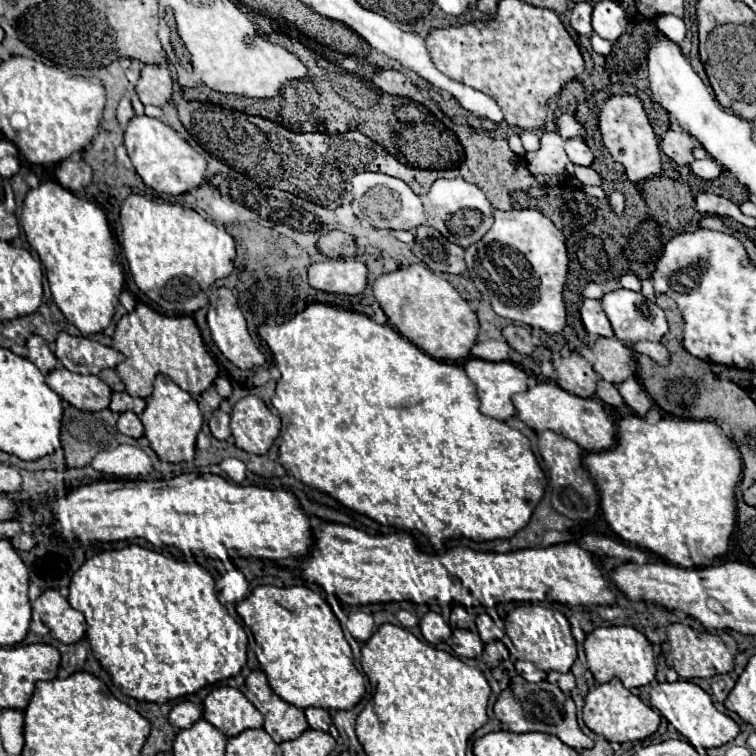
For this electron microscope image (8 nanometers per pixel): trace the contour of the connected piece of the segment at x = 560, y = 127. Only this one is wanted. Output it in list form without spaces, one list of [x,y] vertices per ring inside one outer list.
[[[562,112],[560,116],[554,116],[554,126],[556,126],[556,132],[568,140],[568,138],[578,138],[578,140],[584,140],[588,138],[588,132],[584,128],[584,124],[580,124],[572,114],[566,114]]]

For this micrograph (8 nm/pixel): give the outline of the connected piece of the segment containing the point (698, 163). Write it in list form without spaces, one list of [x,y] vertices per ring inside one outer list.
[[[712,158],[694,160],[694,162],[690,164],[690,168],[692,168],[692,172],[694,172],[698,178],[702,178],[702,180],[712,180],[712,178],[718,178],[718,176],[720,176],[720,172],[722,172],[720,164],[716,164]]]

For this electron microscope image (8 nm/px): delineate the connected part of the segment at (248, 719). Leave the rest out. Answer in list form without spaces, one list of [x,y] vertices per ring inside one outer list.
[[[230,686],[214,688],[204,700],[204,720],[216,726],[224,736],[232,738],[248,728],[262,728],[264,718],[254,704]]]

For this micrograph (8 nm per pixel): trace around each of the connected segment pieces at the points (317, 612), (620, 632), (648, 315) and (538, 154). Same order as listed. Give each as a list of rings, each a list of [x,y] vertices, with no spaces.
[[[258,586],[246,600],[236,606],[245,628],[252,630],[260,651],[255,651],[261,669],[266,672],[270,688],[296,708],[318,706],[324,710],[352,710],[364,696],[364,676],[354,666],[350,644],[346,642],[340,622],[322,594],[306,586]]]
[[[600,626],[586,636],[584,650],[590,672],[600,684],[610,682],[612,678],[620,678],[626,688],[634,688],[650,684],[656,676],[652,644],[646,640],[642,632],[638,632],[632,626]]]
[[[618,288],[604,294],[600,302],[614,334],[624,342],[634,344],[640,340],[662,340],[668,332],[664,312],[640,292]]]
[[[544,132],[540,134],[542,138],[542,146],[536,152],[528,152],[526,154],[526,162],[528,162],[528,170],[538,176],[552,176],[562,172],[562,168],[566,166],[566,152],[564,152],[564,140],[554,134],[554,132]]]

